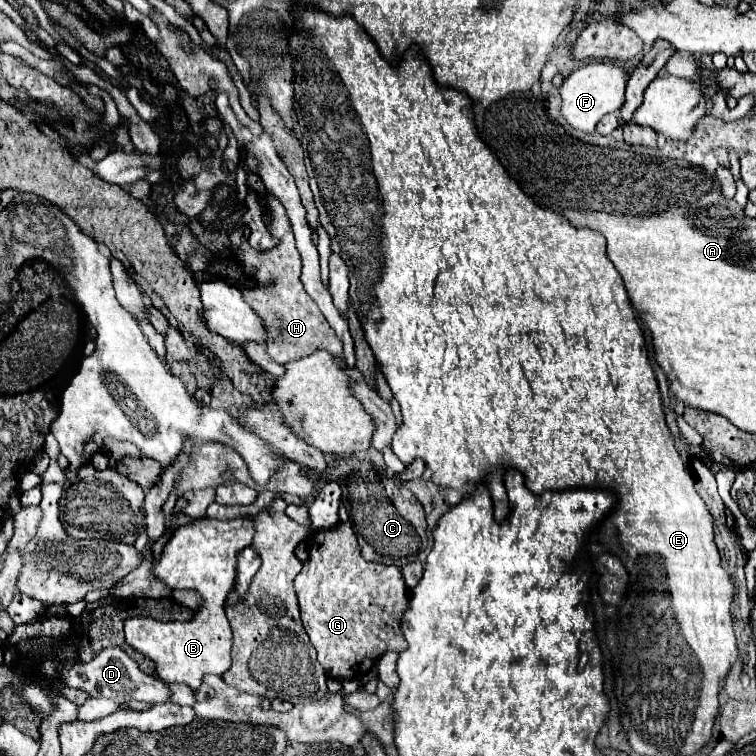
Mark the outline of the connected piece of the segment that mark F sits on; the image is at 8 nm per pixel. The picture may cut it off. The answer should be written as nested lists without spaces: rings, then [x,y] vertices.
[[[591,61],[587,65],[575,69],[561,85],[563,117],[567,119],[567,123],[573,129],[579,129],[583,133],[593,133],[603,115],[615,113],[623,105],[627,79],[629,79],[629,71],[623,65],[617,65],[613,61]]]

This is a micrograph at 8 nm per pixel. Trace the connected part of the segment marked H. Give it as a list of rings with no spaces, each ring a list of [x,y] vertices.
[[[273,195],[265,197],[265,205],[269,207],[269,213],[265,213],[263,221],[269,227],[269,233],[273,237],[277,237],[281,243],[275,249],[261,253],[261,251],[255,251],[247,241],[243,241],[241,253],[237,257],[243,261],[245,273],[251,275],[259,283],[257,289],[245,289],[243,297],[255,309],[255,313],[259,317],[263,317],[263,321],[265,321],[265,327],[269,333],[269,339],[265,345],[267,353],[273,357],[273,361],[277,361],[281,365],[307,357],[317,349],[327,349],[333,355],[341,357],[343,343],[339,343],[339,337],[335,335],[335,331],[331,331],[327,319],[323,319],[321,311],[315,307],[313,299],[307,295],[307,291],[303,289],[303,283],[299,279],[301,257],[297,253],[285,209]]]

